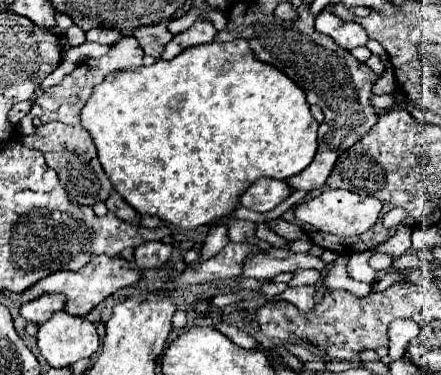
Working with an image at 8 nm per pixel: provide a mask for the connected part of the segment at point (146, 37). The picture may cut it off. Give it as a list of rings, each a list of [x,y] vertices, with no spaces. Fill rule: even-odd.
[[[167,24],[157,26],[141,26],[135,32],[135,38],[139,40],[139,46],[145,54],[151,54],[153,58],[161,58],[165,44],[173,38],[173,34],[167,30]]]

